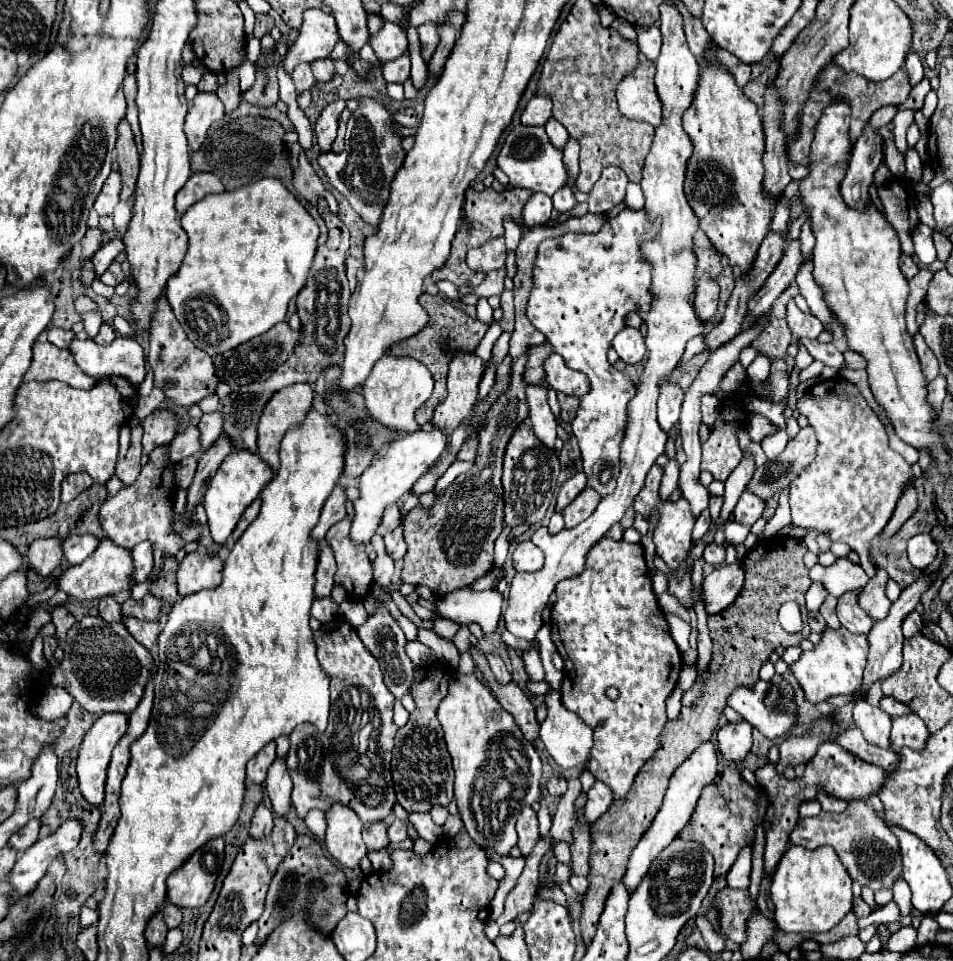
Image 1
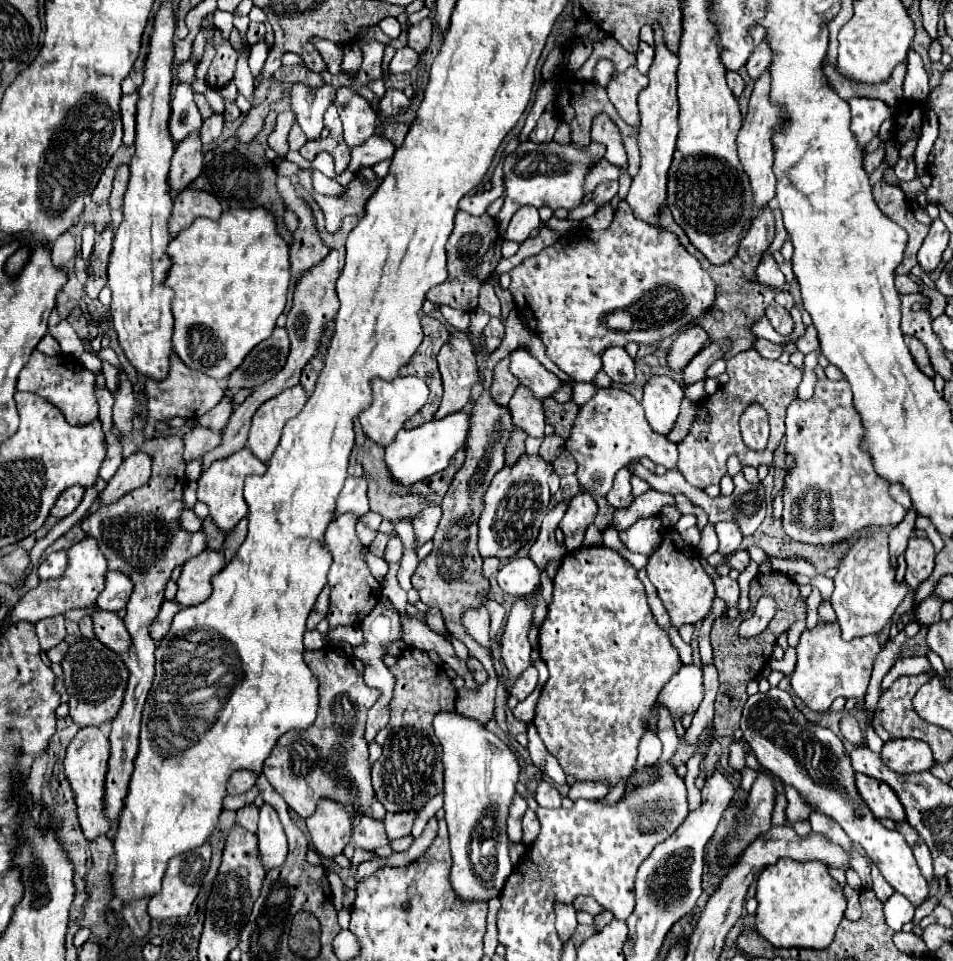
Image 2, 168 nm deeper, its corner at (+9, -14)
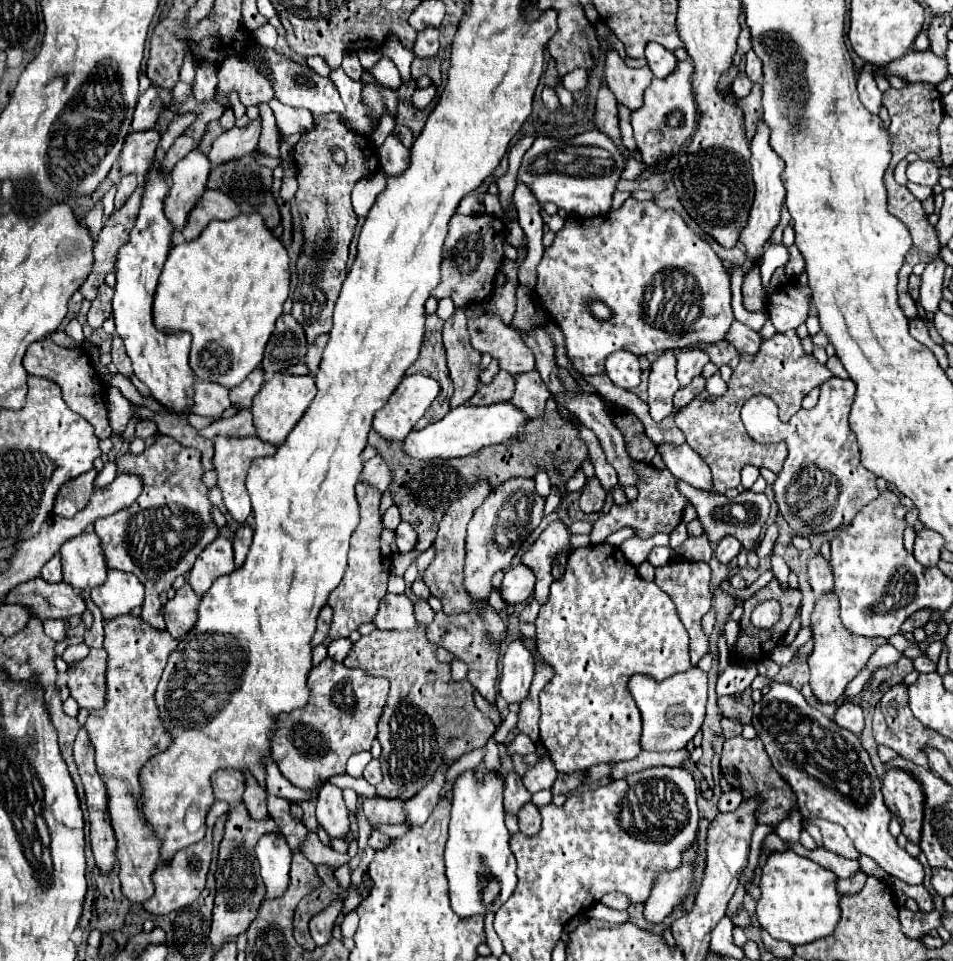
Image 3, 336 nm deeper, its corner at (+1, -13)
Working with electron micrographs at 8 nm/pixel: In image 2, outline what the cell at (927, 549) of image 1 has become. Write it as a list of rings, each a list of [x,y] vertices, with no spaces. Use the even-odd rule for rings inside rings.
[[[912,536],[906,548],[906,562],[908,562],[908,570],[906,570],[906,582],[912,588],[912,594],[916,594],[918,586],[932,574],[934,570],[934,546],[928,538],[918,538]]]

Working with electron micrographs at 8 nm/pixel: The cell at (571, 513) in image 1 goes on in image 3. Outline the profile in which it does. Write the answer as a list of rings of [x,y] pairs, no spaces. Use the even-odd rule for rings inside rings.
[[[592,477],[582,487],[580,509],[584,513],[600,513],[604,507],[604,499],[606,499],[606,491],[600,487],[600,481],[596,477]]]

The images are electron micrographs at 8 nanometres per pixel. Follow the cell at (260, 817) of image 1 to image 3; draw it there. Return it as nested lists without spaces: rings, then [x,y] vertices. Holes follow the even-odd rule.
[[[248,775],[248,789],[244,791],[244,805],[250,813],[252,819],[266,819],[268,811],[266,811],[266,791],[256,783],[256,779],[252,779]]]

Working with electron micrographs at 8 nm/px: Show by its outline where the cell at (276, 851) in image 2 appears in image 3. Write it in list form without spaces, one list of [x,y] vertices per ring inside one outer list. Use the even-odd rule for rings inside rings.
[[[266,833],[256,845],[256,859],[260,863],[260,875],[266,885],[266,897],[276,897],[288,887],[288,873],[292,861],[292,849],[278,833]]]

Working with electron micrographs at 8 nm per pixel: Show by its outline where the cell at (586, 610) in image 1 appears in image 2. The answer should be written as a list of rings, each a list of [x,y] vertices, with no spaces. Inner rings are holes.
[[[582,546],[576,552],[568,552],[564,556],[564,564],[560,564],[560,572],[556,572],[556,576],[554,576],[554,594],[552,594],[552,602],[548,606],[548,616],[546,616],[544,624],[540,626],[540,658],[548,666],[548,680],[546,680],[546,684],[540,692],[540,698],[536,702],[536,708],[534,708],[534,724],[536,724],[538,736],[544,742],[546,750],[552,756],[556,756],[564,774],[570,774],[578,780],[608,780],[608,782],[616,784],[618,780],[628,778],[632,774],[632,768],[634,768],[634,762],[638,756],[638,742],[640,742],[642,734],[646,732],[646,716],[648,716],[658,692],[680,670],[680,664],[682,664],[678,650],[670,642],[668,634],[656,624],[656,620],[650,612],[650,606],[646,602],[644,584],[638,580],[636,568],[628,560],[624,560],[618,552],[614,552],[606,546]]]

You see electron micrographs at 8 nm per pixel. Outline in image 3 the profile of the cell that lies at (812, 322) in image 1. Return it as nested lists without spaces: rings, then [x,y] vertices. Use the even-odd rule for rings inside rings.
[[[788,283],[766,301],[766,311],[776,331],[784,333],[790,329],[798,329],[806,321],[808,305],[810,289],[800,283]]]

